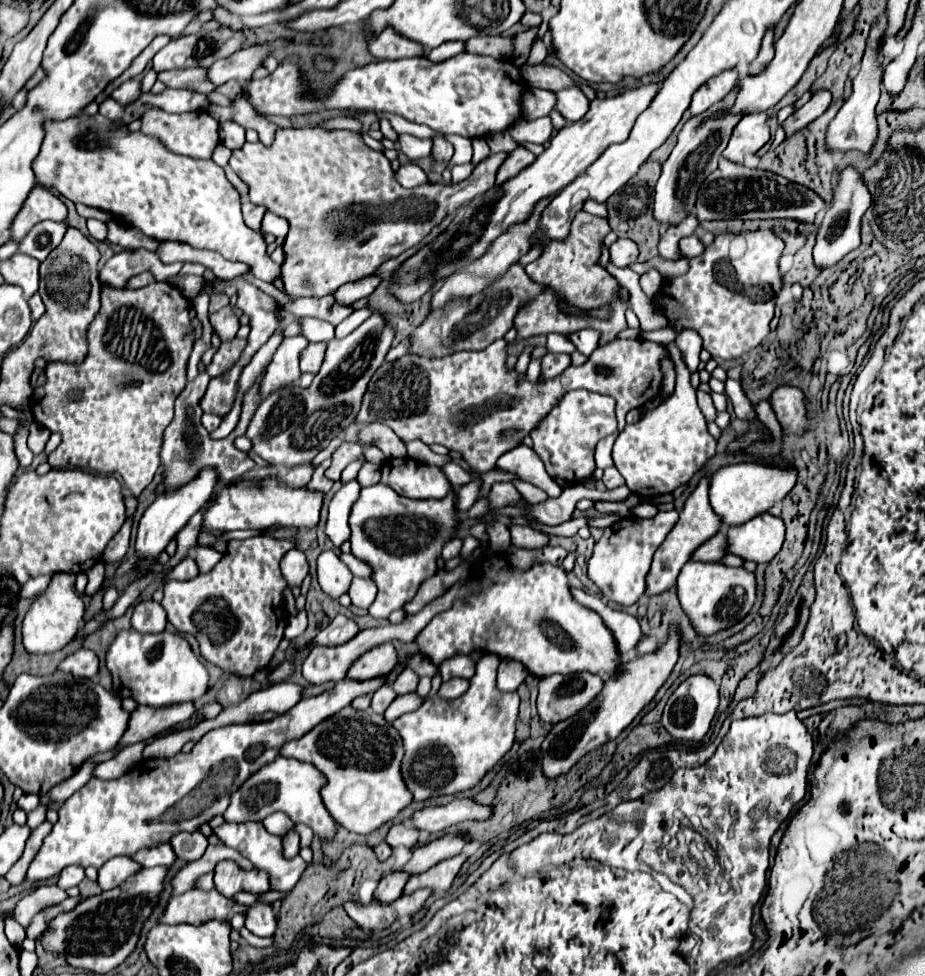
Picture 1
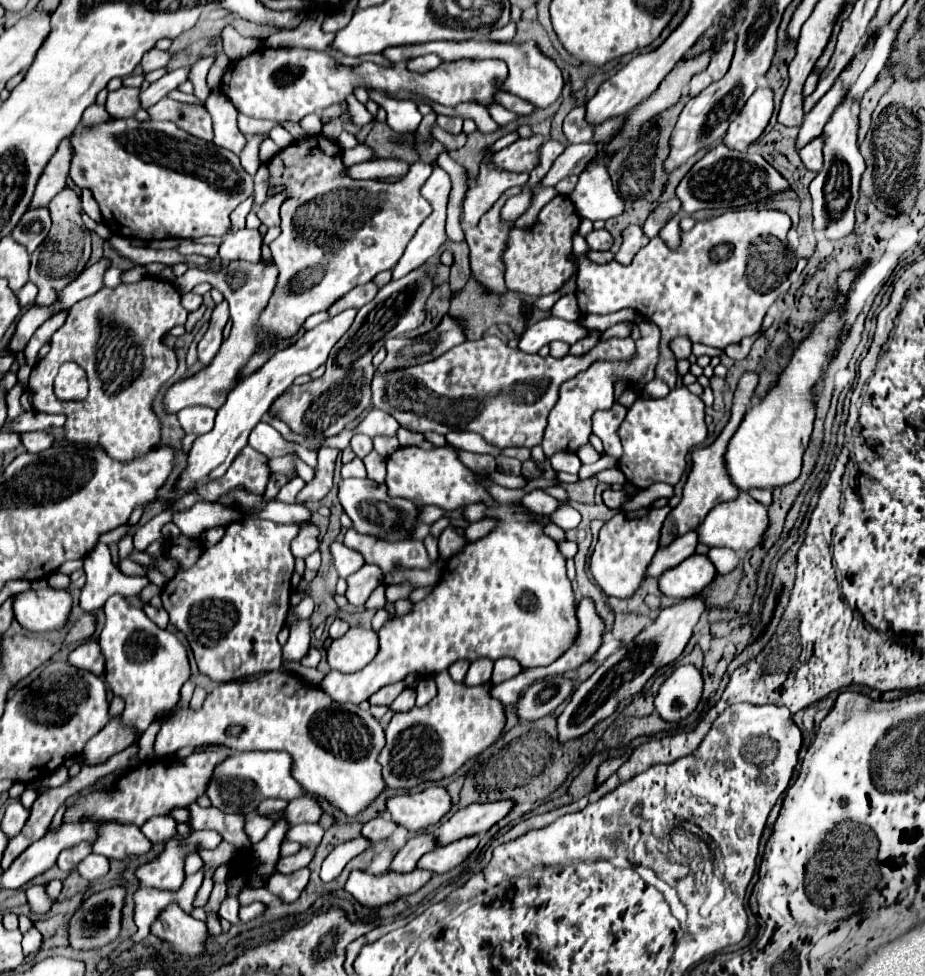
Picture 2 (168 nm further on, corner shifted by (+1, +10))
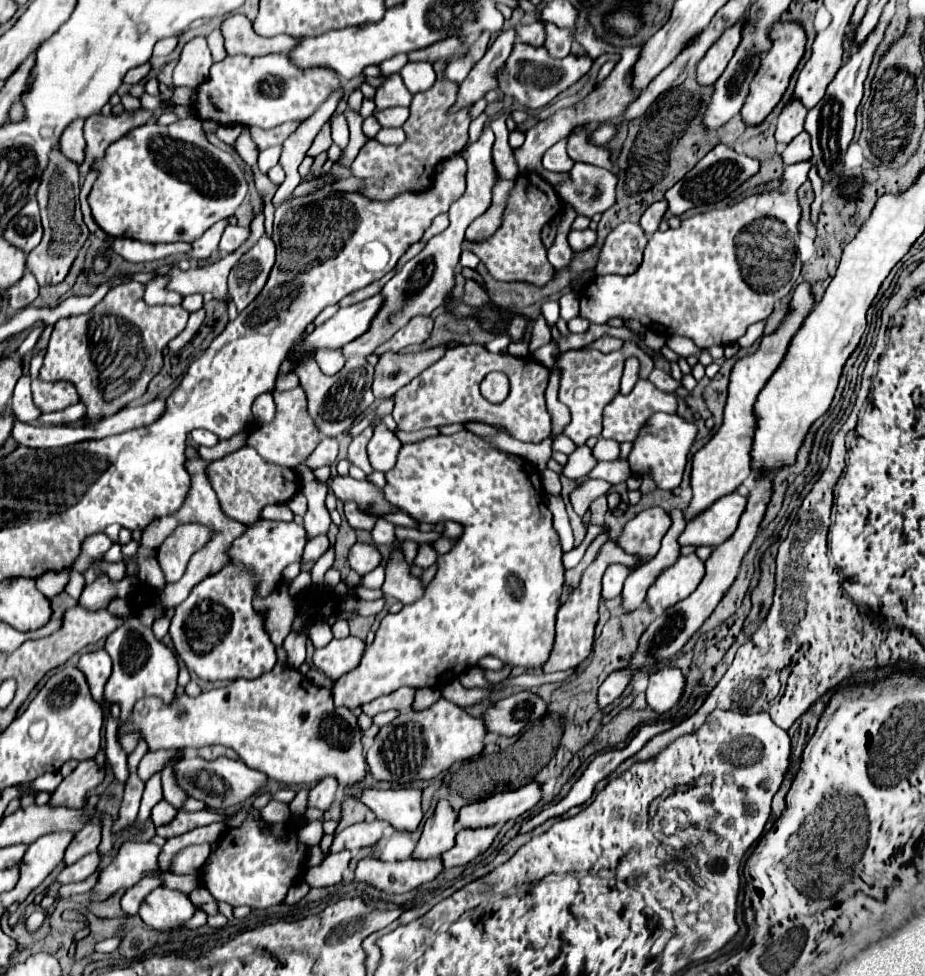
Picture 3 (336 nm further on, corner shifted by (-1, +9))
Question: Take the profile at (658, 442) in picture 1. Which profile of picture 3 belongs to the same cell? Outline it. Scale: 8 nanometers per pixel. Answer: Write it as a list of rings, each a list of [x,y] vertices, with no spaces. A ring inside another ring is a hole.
[[[656,413],[656,415],[650,417],[650,421],[644,427],[642,435],[634,441],[634,447],[632,447],[630,457],[628,457],[630,467],[632,467],[634,473],[650,471],[660,489],[676,489],[680,485],[680,481],[682,481],[688,451],[690,451],[694,439],[696,439],[694,421],[684,421],[678,415]]]

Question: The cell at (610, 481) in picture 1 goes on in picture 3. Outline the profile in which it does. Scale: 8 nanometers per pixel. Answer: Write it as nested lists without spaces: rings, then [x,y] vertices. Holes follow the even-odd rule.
[[[640,379],[634,389],[628,395],[618,393],[604,409],[604,429],[602,429],[602,437],[604,439],[614,439],[618,443],[622,441],[634,441],[640,433],[640,429],[648,423],[650,415],[662,411],[662,413],[676,413],[678,407],[678,399],[674,393],[664,393],[660,389],[656,389],[648,379]]]

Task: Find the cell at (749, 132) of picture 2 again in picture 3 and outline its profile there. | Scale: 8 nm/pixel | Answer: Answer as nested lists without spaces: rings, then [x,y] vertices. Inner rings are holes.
[[[778,21],[776,27],[770,29],[770,51],[766,51],[766,55],[762,55],[762,63],[758,67],[758,75],[754,75],[752,83],[750,83],[750,95],[746,97],[746,103],[742,107],[742,119],[746,125],[758,125],[762,123],[768,113],[780,103],[782,95],[788,89],[790,77],[796,71],[802,55],[804,55],[804,45],[806,45],[806,33],[802,29],[800,23],[794,21]]]

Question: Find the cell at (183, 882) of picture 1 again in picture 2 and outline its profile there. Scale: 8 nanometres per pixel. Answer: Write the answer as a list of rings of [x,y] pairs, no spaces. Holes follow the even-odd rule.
[[[198,830],[182,840],[168,840],[164,852],[150,864],[138,868],[136,876],[142,886],[160,890],[178,890],[184,882],[184,860],[188,854],[198,852],[198,848],[216,848],[222,836],[214,830]]]

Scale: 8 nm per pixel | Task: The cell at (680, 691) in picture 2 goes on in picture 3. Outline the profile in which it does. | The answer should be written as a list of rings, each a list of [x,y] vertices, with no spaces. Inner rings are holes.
[[[660,669],[650,675],[648,689],[646,689],[646,703],[652,707],[656,713],[666,713],[670,711],[684,687],[684,675],[680,669]]]

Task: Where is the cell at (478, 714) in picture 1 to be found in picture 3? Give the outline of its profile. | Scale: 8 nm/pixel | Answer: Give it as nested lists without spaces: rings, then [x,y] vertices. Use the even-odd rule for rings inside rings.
[[[438,699],[430,709],[400,713],[394,721],[380,727],[374,745],[366,751],[370,775],[378,781],[412,783],[416,779],[434,779],[456,761],[466,761],[482,753],[486,735],[484,721],[464,713],[462,707]]]

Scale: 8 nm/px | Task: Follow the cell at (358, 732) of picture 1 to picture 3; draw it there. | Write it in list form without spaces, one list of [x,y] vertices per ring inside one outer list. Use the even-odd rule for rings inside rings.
[[[276,665],[272,671],[252,681],[238,679],[226,687],[204,691],[198,697],[176,695],[170,705],[162,703],[158,697],[144,697],[132,707],[130,717],[120,723],[116,737],[120,739],[128,733],[138,733],[138,737],[146,741],[148,751],[224,745],[234,749],[240,755],[240,761],[244,761],[248,767],[262,771],[268,775],[268,779],[286,785],[312,785],[328,775],[334,775],[340,785],[346,787],[362,781],[362,777],[368,773],[364,749],[360,743],[362,731],[356,725],[356,717],[350,713],[350,709],[334,707],[332,693],[328,689],[312,685],[300,671],[286,665]]]

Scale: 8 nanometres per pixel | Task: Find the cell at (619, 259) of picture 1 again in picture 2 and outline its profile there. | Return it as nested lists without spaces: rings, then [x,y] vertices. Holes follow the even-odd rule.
[[[594,230],[592,234],[588,234],[586,242],[590,244],[592,250],[610,250],[614,244],[614,238],[608,230]]]

